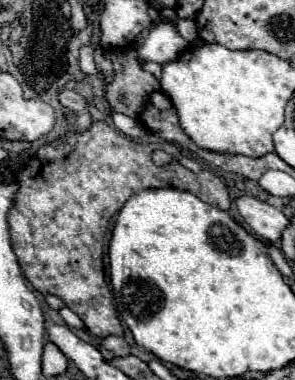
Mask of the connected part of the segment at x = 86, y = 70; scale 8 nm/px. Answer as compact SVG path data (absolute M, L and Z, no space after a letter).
M83 46L81 48L81 56L79 56L79 70L87 76L101 76L101 68L95 64L93 60L93 48L91 46Z

